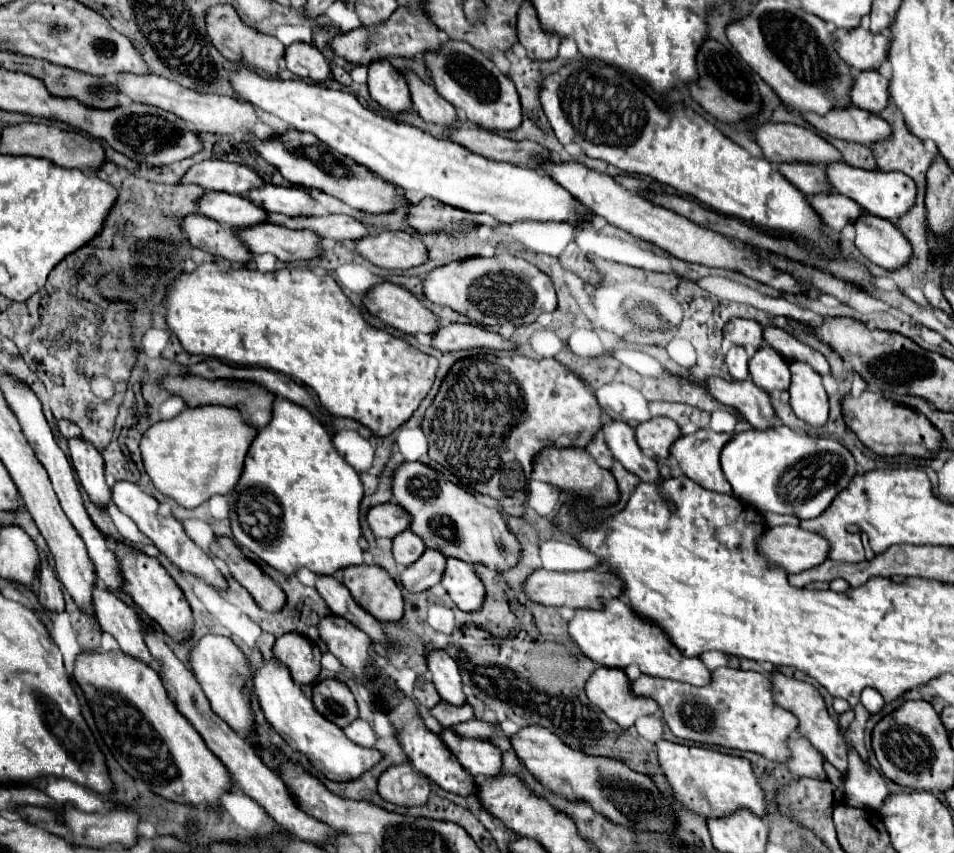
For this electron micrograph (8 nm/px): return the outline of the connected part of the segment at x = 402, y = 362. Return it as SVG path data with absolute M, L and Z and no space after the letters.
M213 262L207 264L199 264L193 274L181 274L175 282L173 288L169 288L167 292L167 326L177 334L177 338L181 340L183 348L189 354L203 354L203 356L213 356L219 360L227 360L233 364L243 364L243 366L263 366L269 370L277 370L281 374L287 374L291 378L297 378L299 382L303 382L305 386L313 388L315 394L321 400L321 406L331 414L331 416L343 416L343 418L353 418L359 424L363 424L365 428L369 428L375 436L389 436L393 430L397 430L401 424L405 424L413 412L419 408L421 400L429 394L433 382L435 382L435 374L437 374L437 366L439 362L429 356L419 352L415 346L411 346L409 342L405 342L403 338L395 338L385 330L379 330L375 326L371 326L361 310L357 306L353 306L349 302L349 298L341 292L341 288L337 286L337 282L329 276L329 274L317 274L313 270L299 270L299 268L285 268L285 270L277 270L277 272L267 272L267 274L259 274L257 270L245 270L245 268L231 268L229 272L221 272Z

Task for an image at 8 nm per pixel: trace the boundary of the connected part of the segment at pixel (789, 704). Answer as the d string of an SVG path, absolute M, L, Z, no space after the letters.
M775 668L771 672L771 680L773 680L773 698L775 702L789 710L793 716L797 716L799 720L799 732L827 758L827 762L831 762L843 776L847 774L847 754L849 754L849 744L845 740L845 736L841 734L839 724L829 716L825 702L821 698L821 694L817 692L815 686L807 684L807 682L799 682L795 678L787 678L783 674L779 674Z

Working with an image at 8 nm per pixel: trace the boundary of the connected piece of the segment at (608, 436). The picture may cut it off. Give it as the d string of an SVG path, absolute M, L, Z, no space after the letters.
M611 422L603 426L605 442L613 452L615 460L619 460L629 472L639 476L641 482L661 484L657 462L641 452L635 442L635 430L625 422Z

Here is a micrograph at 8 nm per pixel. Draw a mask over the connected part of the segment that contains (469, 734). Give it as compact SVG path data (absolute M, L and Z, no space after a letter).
M469 720L463 724L451 726L451 730L461 736L461 738L479 738L479 740L489 740L489 736L495 732L495 726L481 722L481 720Z

